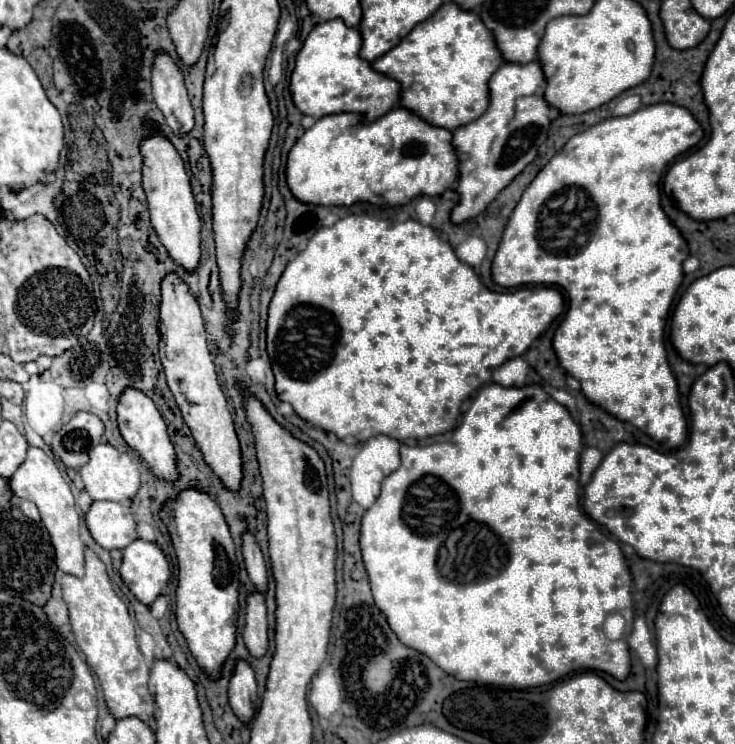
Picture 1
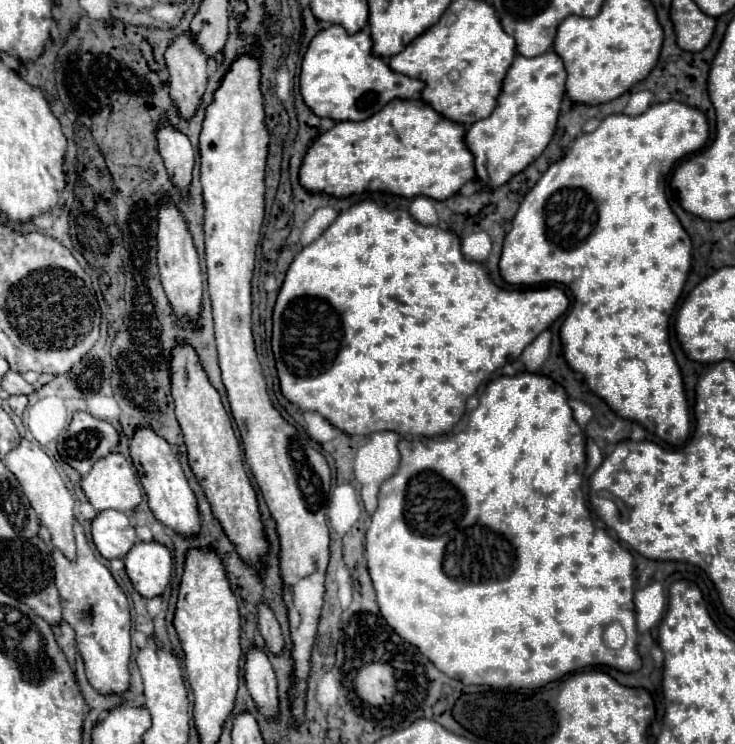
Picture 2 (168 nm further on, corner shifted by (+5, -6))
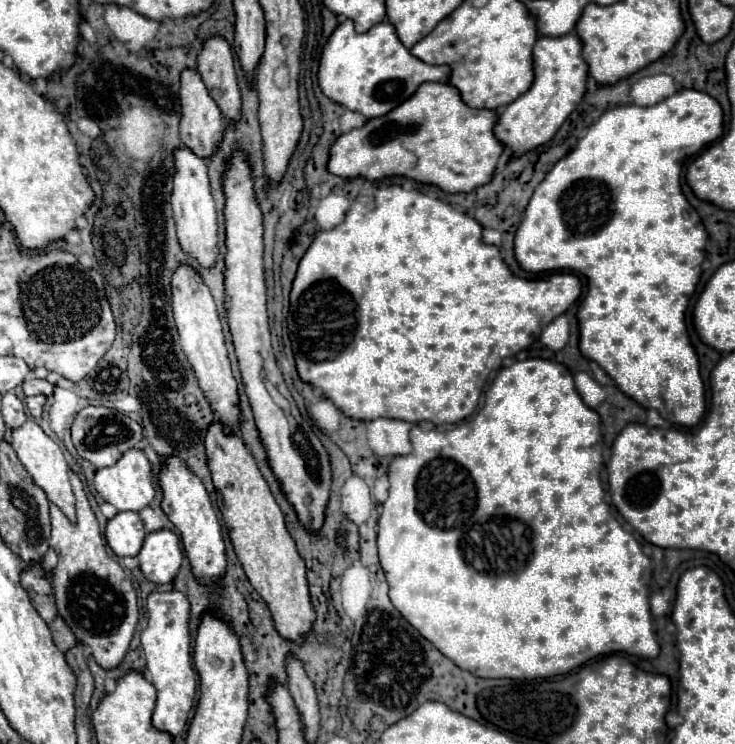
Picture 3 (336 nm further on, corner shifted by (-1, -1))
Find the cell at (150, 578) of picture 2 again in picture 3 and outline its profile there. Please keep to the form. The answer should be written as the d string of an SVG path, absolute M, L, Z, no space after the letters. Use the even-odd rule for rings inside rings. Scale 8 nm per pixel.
M160 529L148 533L144 545L138 553L140 571L144 577L156 585L170 583L182 565L180 537L170 529Z

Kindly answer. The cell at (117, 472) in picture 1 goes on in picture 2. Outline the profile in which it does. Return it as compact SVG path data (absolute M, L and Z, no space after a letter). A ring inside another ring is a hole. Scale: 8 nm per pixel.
M108 454L106 458L100 458L94 464L94 468L82 478L82 490L88 496L90 504L98 512L102 512L102 510L134 512L136 506L142 502L138 472L136 472L136 468L122 454Z

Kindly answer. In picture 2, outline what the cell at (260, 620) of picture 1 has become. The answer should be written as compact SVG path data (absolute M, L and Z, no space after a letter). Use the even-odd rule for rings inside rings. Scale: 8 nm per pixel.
M252 648L246 656L246 686L256 702L256 708L266 718L278 718L278 682L268 662L268 656L260 648Z

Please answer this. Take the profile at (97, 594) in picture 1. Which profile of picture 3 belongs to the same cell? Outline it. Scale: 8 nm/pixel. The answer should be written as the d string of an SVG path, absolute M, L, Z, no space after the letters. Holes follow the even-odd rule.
M70 473L72 489L76 495L76 525L72 525L56 505L50 507L52 537L50 547L58 553L58 565L54 567L54 597L58 613L64 617L76 639L92 649L96 663L102 669L116 669L128 649L138 623L136 591L128 573L108 555L106 545L100 537L98 521L90 509L84 493L84 485L78 475Z

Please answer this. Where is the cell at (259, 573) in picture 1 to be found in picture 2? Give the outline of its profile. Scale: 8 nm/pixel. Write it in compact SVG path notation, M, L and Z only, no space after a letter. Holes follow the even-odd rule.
M260 604L258 612L260 612L260 632L266 640L266 646L274 656L280 656L282 650L284 650L284 640L282 640L280 626L278 626L272 610L266 604Z

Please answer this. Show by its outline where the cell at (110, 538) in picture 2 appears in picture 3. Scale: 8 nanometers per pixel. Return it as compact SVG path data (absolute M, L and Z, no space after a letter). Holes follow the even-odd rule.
M134 511L116 513L106 523L106 541L118 557L134 557L144 543L144 523Z

